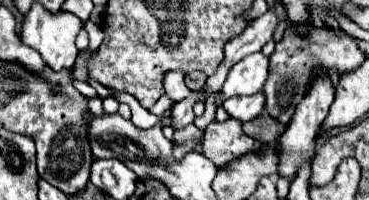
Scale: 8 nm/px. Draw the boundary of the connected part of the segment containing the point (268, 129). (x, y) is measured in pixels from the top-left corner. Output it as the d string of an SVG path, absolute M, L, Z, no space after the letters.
M262 113L262 115L258 115L258 119L244 123L244 131L248 131L250 137L254 137L256 141L262 139L266 143L274 143L282 135L284 129L286 129L286 125L282 125L268 113Z

